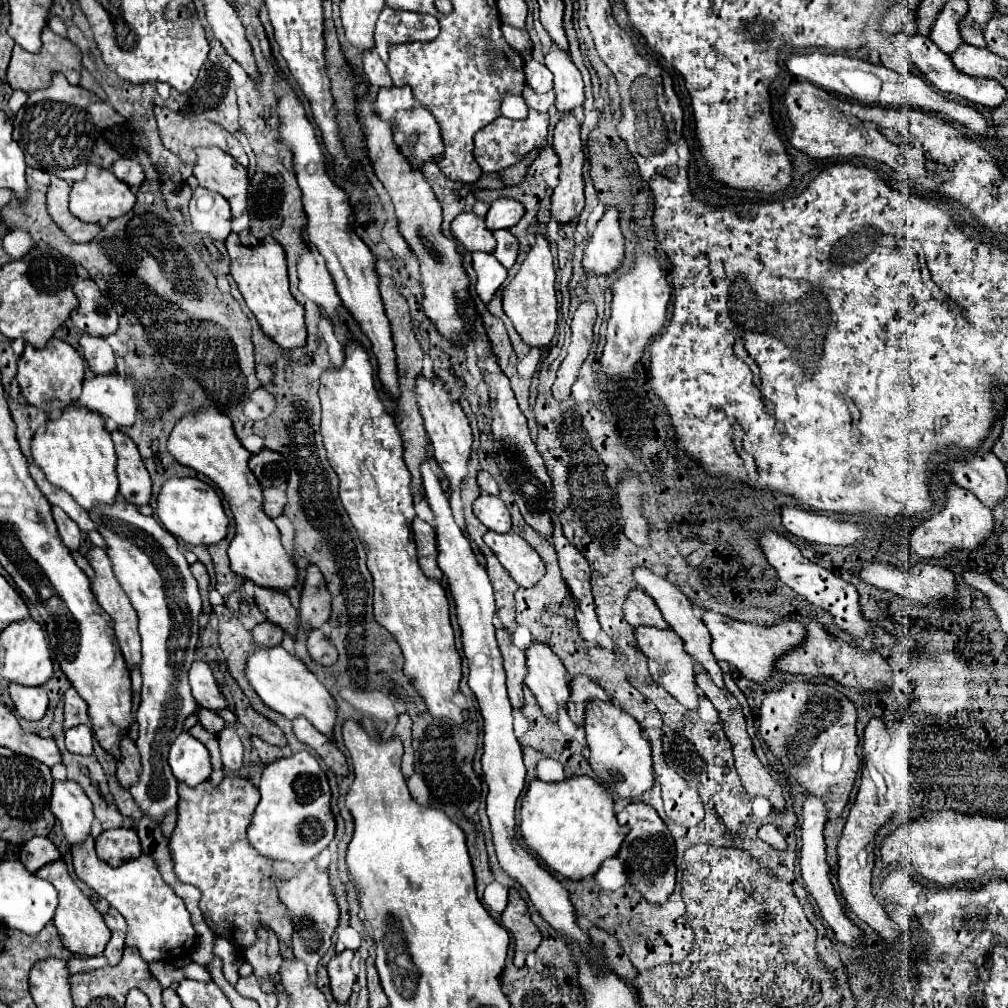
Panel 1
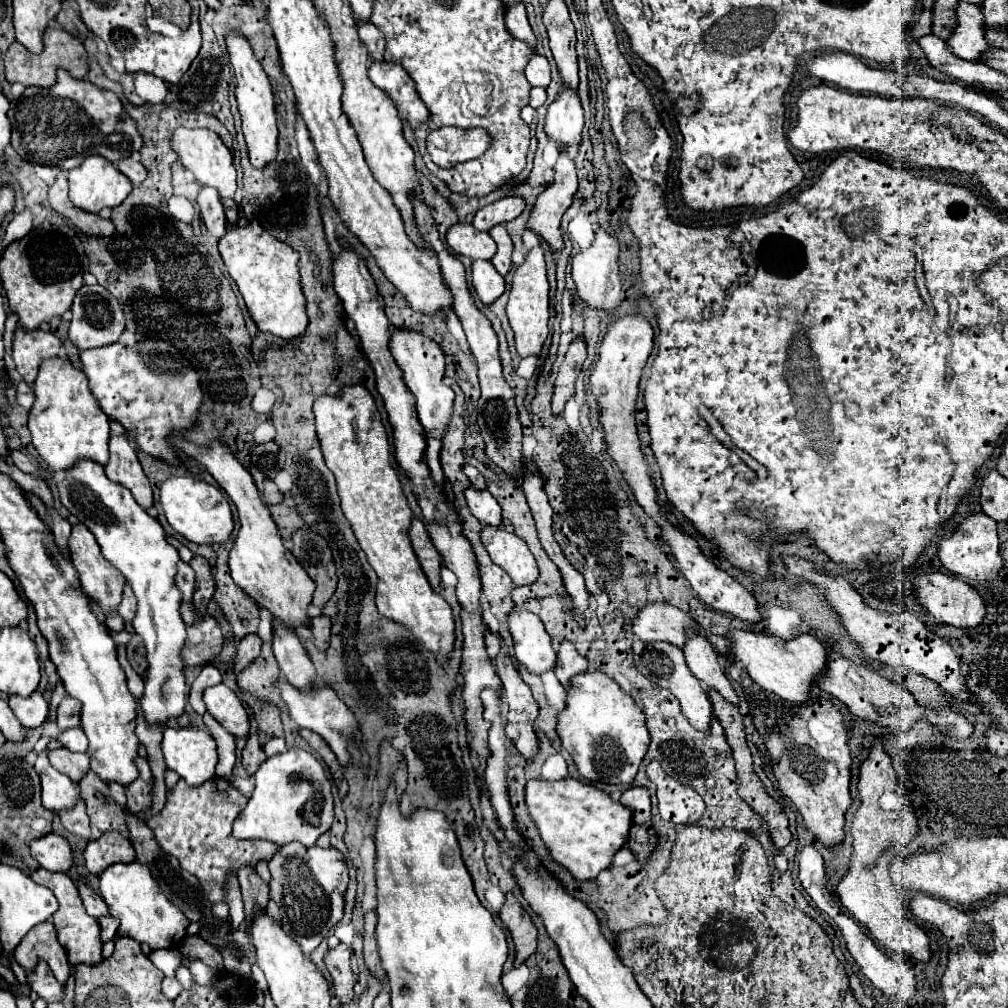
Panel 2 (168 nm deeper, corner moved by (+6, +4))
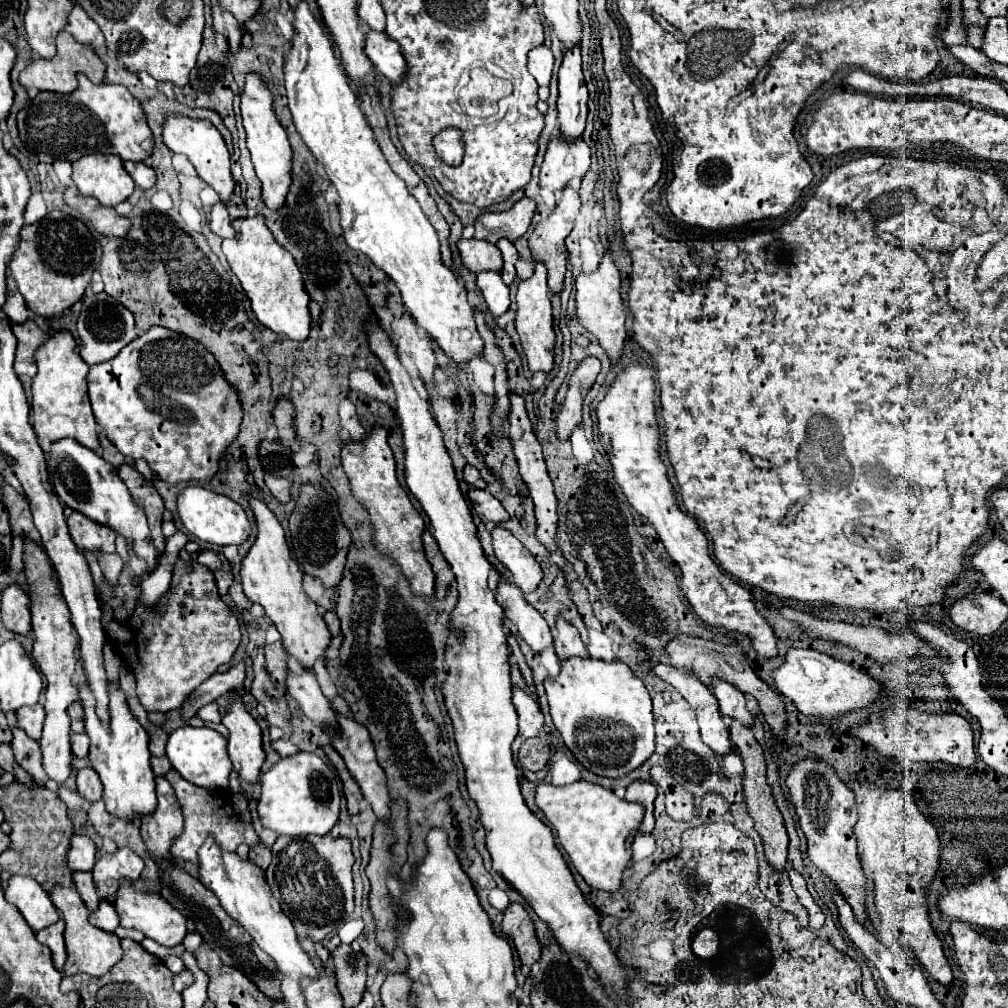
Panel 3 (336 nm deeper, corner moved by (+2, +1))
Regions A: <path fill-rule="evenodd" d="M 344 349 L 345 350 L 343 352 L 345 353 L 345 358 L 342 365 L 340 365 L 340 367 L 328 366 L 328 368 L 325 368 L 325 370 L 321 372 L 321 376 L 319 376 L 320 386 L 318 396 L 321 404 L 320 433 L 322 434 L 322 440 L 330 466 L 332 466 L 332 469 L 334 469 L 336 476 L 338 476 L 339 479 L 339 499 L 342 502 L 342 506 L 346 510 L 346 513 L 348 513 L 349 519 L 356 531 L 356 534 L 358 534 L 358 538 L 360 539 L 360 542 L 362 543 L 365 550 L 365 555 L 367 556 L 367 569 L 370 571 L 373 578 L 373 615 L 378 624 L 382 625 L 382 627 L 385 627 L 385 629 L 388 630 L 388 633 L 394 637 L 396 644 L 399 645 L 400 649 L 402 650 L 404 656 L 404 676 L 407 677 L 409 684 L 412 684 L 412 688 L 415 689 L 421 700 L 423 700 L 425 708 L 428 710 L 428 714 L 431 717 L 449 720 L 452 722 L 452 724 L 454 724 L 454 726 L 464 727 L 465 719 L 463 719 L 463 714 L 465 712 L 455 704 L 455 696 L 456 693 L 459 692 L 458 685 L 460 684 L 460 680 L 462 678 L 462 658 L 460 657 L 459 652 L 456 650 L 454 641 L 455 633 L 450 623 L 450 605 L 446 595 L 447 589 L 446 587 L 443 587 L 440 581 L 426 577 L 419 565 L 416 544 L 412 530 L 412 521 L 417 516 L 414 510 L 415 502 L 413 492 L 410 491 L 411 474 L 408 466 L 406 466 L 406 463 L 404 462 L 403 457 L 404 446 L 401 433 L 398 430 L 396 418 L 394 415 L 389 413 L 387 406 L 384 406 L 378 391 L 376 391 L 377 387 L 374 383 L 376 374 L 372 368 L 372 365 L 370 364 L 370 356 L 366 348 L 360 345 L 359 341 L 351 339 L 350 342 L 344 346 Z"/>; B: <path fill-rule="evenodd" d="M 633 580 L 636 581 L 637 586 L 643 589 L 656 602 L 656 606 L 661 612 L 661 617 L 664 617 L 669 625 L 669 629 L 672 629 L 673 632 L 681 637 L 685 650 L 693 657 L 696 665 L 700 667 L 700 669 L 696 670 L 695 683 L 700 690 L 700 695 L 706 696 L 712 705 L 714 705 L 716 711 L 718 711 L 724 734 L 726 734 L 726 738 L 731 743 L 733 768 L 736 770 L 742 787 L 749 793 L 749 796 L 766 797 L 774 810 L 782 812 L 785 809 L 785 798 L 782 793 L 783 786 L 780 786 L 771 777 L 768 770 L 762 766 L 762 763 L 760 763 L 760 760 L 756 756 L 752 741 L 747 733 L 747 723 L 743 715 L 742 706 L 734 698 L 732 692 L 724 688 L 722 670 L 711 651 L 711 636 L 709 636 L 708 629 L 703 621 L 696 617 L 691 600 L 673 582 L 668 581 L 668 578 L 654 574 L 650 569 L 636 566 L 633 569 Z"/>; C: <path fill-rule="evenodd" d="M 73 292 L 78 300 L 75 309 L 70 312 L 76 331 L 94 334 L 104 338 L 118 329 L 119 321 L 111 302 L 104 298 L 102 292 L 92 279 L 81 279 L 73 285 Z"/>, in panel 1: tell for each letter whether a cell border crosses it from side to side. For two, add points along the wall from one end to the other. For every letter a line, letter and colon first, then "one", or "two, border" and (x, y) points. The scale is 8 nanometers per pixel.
A: one
B: two, border (700, 669), (702, 668), (714, 683), (723, 688)
C: one

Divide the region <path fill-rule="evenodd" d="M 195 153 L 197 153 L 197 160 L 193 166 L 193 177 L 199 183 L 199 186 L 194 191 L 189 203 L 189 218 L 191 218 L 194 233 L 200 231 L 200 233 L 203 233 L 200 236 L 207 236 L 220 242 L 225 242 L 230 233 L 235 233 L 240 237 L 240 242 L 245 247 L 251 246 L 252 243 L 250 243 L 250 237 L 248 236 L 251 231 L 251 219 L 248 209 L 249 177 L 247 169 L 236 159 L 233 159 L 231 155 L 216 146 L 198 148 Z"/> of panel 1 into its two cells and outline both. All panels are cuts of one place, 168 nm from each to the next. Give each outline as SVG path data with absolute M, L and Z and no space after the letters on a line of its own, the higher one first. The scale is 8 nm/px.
M216 146L196 149L197 160L193 166L193 177L199 183L199 186L205 189L220 193L222 197L228 200L231 207L231 233L240 237L240 242L245 247L251 246L250 237L251 219L248 209L249 200L249 177L247 169L228 155L222 149Z
M198 186L191 198L189 218L191 218L194 233L200 231L200 233L203 233L200 236L207 236L212 240L225 242L225 239L231 233L231 207L228 204L228 200L222 197L220 193L215 193L201 186Z

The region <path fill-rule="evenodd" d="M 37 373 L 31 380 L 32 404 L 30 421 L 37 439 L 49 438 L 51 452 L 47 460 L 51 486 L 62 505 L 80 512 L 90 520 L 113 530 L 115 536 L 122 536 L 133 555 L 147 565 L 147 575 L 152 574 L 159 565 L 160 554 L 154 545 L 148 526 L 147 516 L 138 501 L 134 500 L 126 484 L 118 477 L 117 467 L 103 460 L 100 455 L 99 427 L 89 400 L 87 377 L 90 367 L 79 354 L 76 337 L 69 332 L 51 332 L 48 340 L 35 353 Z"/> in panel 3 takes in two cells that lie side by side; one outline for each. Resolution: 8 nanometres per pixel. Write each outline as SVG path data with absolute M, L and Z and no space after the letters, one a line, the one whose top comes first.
M51 332L48 340L35 353L35 360L37 373L31 380L32 404L30 421L37 439L49 438L52 442L57 442L64 438L70 438L82 444L83 447L100 453L99 427L91 408L87 387L90 367L82 360L79 354L76 337L73 337L69 332Z
M70 438L51 442L51 448L47 471L51 486L62 505L107 526L113 530L115 536L122 536L133 555L147 565L146 574L152 574L159 565L160 554L154 545L144 509L138 505L126 484L118 477L117 467L104 461L100 453L85 448Z

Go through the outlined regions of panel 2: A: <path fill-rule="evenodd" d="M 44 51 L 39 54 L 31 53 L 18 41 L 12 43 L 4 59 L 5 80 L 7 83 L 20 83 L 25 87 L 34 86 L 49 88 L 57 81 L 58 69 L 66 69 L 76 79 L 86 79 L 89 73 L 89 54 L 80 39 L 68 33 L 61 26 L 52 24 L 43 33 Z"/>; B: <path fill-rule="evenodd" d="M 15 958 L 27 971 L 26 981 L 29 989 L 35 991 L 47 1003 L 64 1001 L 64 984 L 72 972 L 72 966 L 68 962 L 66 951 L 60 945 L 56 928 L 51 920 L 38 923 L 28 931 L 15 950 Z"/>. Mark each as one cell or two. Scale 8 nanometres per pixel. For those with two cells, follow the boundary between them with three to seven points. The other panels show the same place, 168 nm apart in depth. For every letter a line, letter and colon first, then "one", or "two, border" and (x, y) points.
A: one
B: two, border (26, 970), (31, 969), (42, 959), (51, 970), (53, 976), (63, 984)

